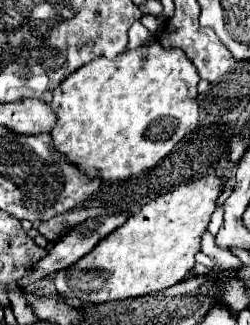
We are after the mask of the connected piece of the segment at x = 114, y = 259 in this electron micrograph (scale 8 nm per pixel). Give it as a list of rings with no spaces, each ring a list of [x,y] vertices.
[[[204,176],[196,182],[178,186],[176,190],[162,194],[142,206],[142,210],[138,214],[132,214],[124,226],[116,228],[104,240],[100,240],[94,246],[94,252],[86,254],[82,260],[78,260],[78,264],[54,276],[54,286],[58,294],[64,298],[78,298],[84,304],[100,304],[154,294],[178,284],[190,274],[190,268],[194,268],[194,254],[200,250],[200,236],[206,230],[212,212],[216,210],[216,198],[222,192],[222,184],[224,180],[218,176]]]

